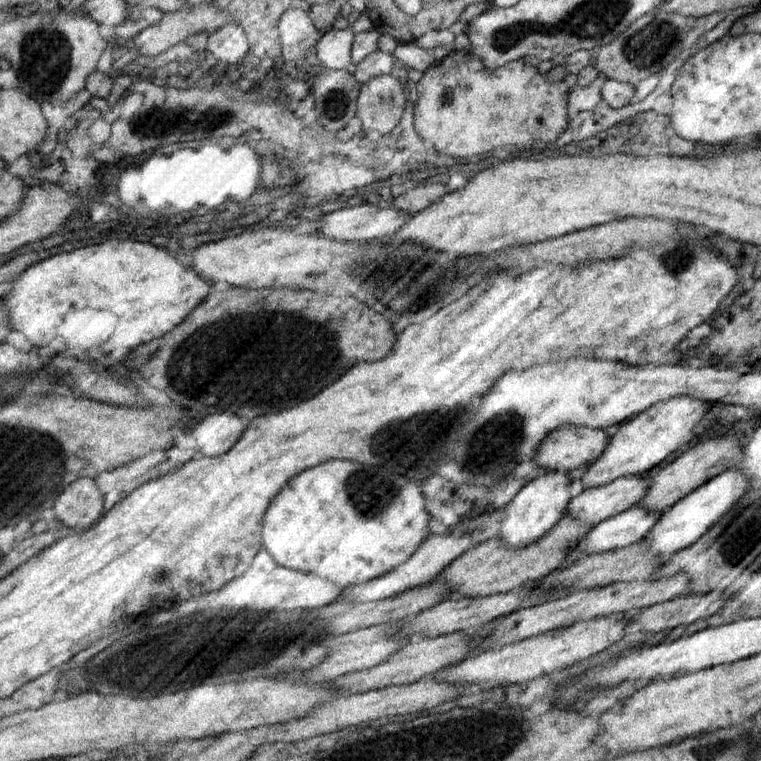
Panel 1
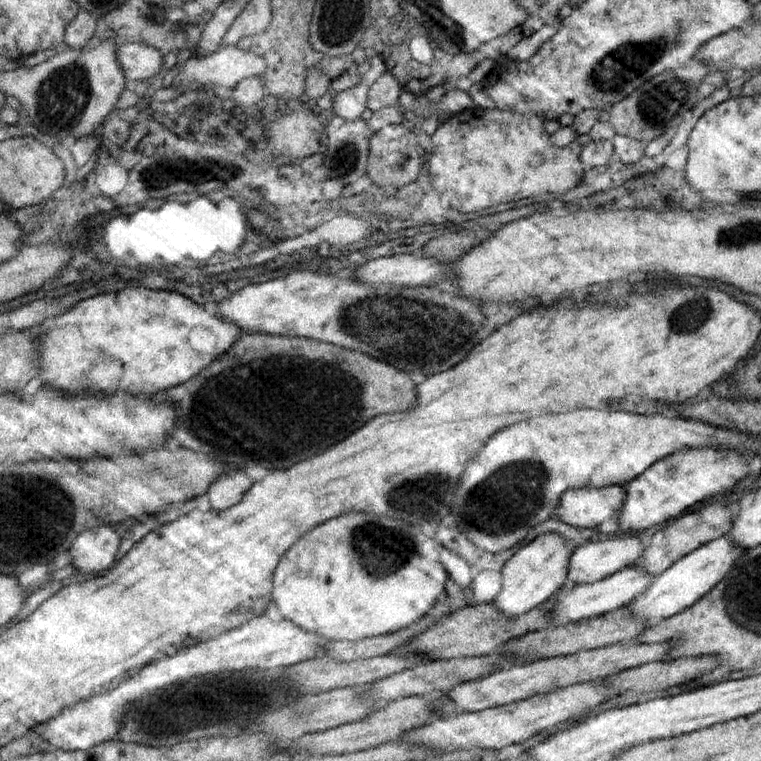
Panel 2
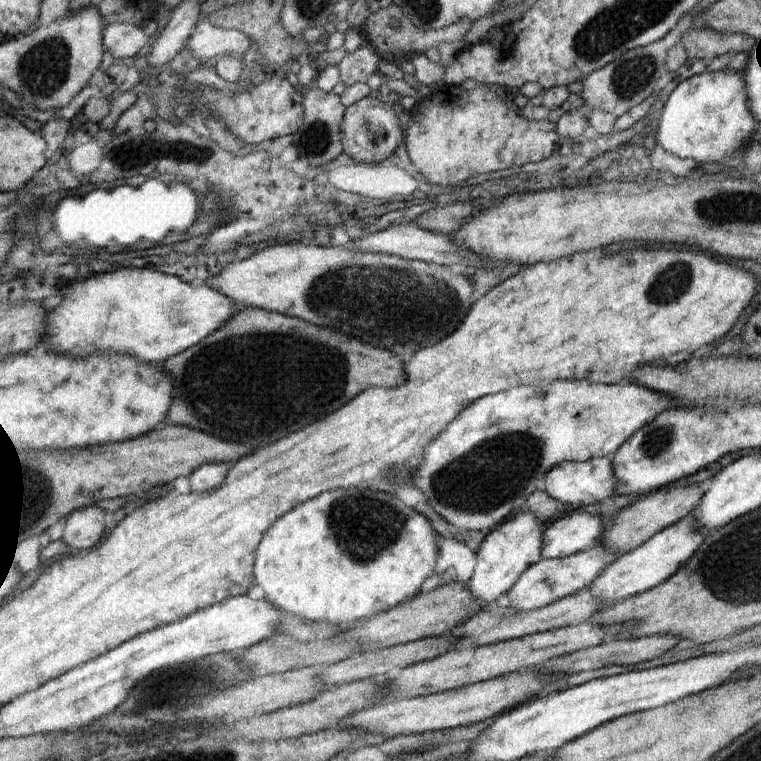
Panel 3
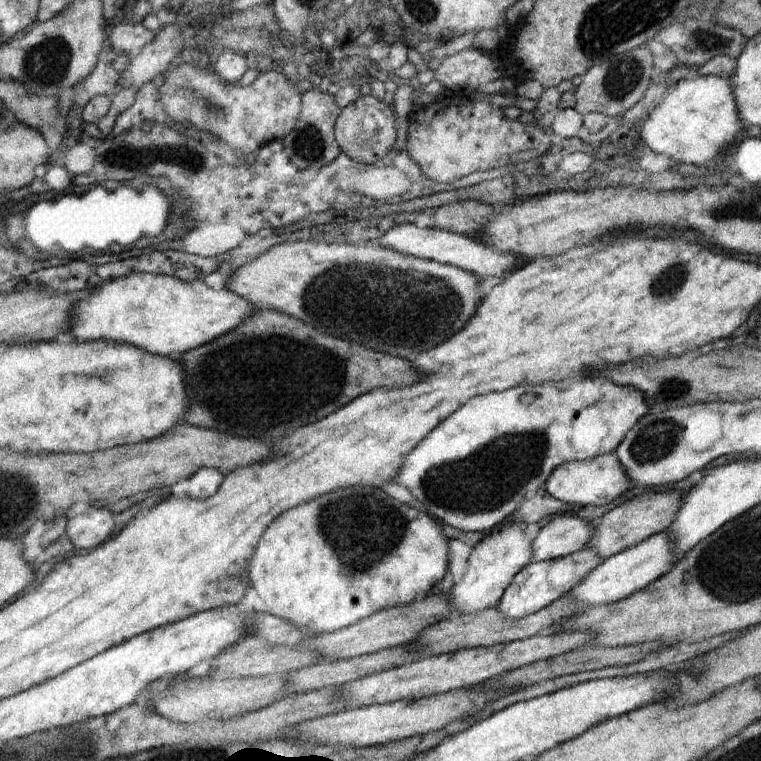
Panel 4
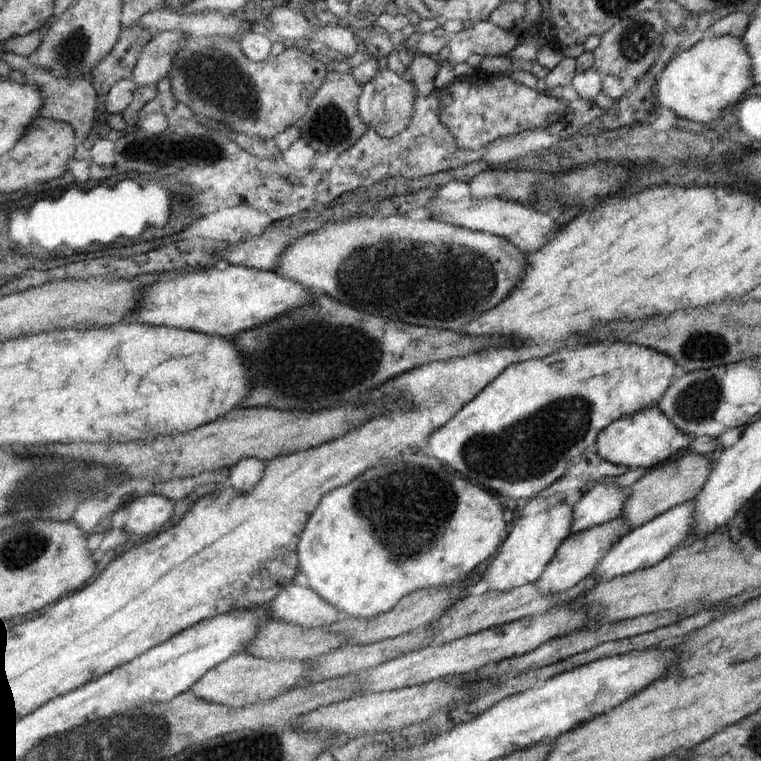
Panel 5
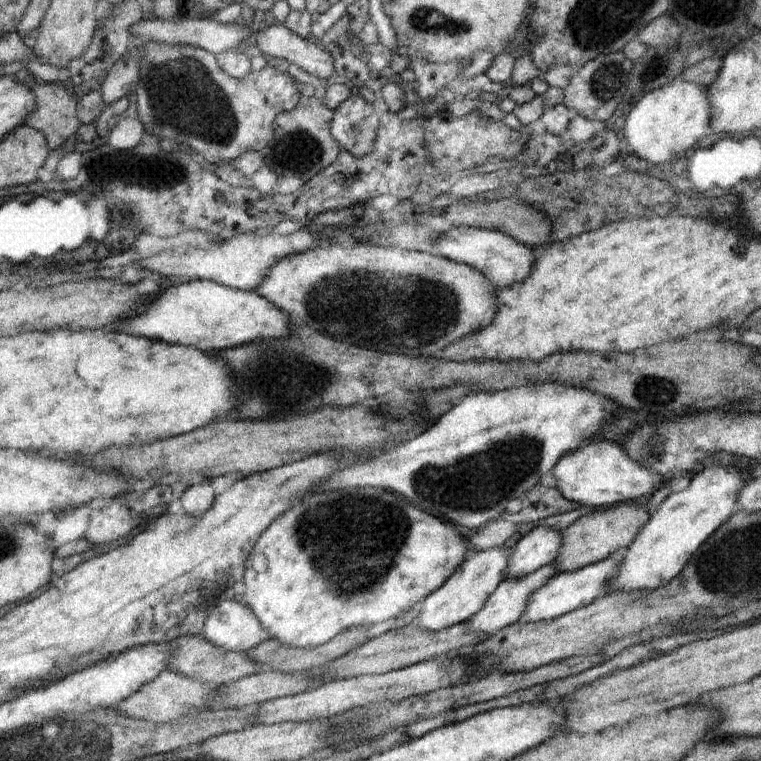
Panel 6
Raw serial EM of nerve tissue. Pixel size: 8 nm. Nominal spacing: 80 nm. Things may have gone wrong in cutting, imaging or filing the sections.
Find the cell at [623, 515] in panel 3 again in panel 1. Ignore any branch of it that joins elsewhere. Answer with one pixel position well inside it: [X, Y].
[708, 459]

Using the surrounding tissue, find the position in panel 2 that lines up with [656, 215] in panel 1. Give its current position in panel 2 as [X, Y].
[672, 271]

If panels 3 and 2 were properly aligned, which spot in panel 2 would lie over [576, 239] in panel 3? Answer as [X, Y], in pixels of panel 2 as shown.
[596, 267]

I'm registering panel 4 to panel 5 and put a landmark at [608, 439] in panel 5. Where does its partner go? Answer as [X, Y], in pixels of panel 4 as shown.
[563, 476]

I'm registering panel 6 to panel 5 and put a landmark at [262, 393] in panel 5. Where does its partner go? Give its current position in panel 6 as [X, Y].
[220, 411]

